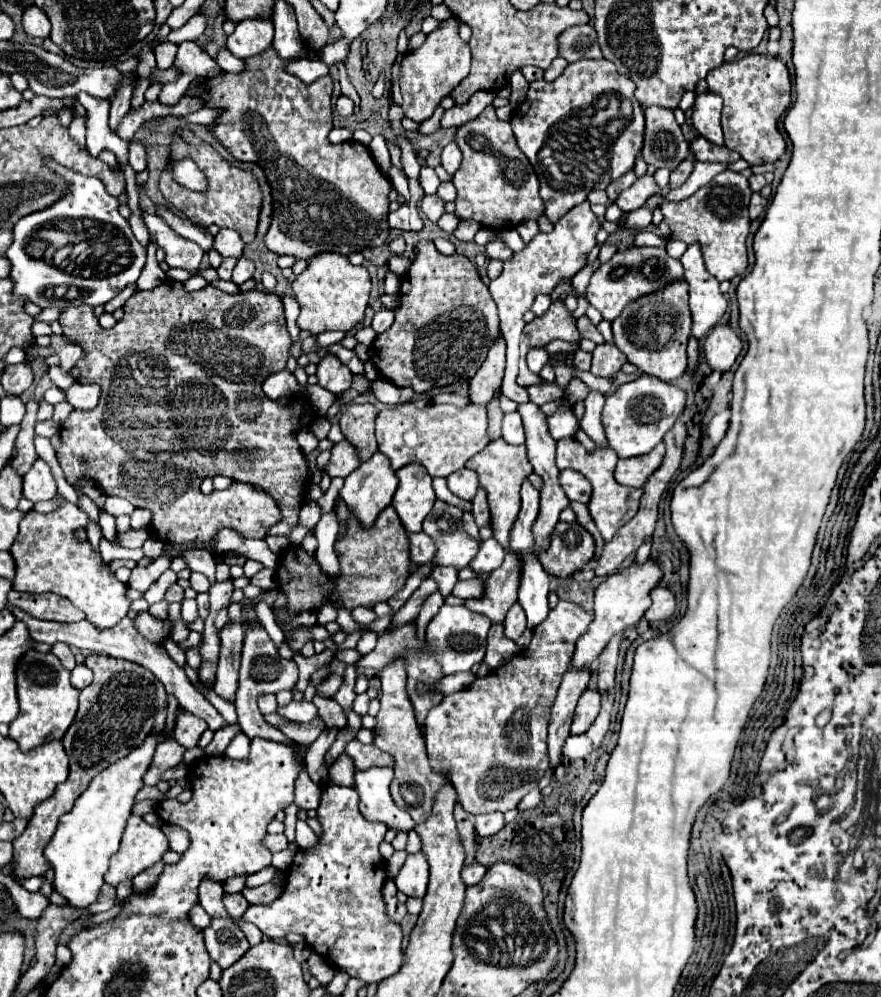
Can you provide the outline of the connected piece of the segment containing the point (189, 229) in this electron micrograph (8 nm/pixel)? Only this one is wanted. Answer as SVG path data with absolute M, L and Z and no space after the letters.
M156 207L156 215L160 217L164 217L164 221L168 221L168 225L172 225L172 229L178 229L178 233L182 235L182 237L186 237L186 239L190 239L190 241L194 241L194 243L198 243L206 253L208 251L212 251L214 249L214 237L208 233L208 229L204 229L204 227L198 227L198 225L194 225L192 221L184 221L184 219L180 219L178 215L174 215L170 209L166 209L166 207Z

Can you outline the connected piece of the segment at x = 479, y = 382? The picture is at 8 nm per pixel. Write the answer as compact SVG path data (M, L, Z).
M500 335L496 341L492 341L486 361L470 381L468 399L472 403L486 405L492 399L492 393L496 393L504 377L504 361L506 361L506 341Z

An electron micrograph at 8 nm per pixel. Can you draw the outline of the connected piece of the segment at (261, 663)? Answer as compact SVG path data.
M252 619L248 623L246 629L246 637L244 637L244 647L242 647L242 667L240 667L240 685L236 691L236 713L238 713L238 725L242 727L242 731L254 739L254 737L268 737L270 741L288 741L290 745L294 745L290 739L286 739L286 735L282 735L274 725L268 725L262 717L262 713L258 711L256 705L256 697L260 693L278 693L282 689L292 689L298 681L298 665L294 661L282 659L272 643L272 639L268 637L266 629L260 625L258 619Z

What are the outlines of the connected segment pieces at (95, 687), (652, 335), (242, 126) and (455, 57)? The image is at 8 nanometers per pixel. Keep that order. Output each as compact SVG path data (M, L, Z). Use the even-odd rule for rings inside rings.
M90 655L86 665L94 671L94 681L86 689L80 691L80 707L76 713L74 723L66 731L62 743L70 759L70 777L66 783L56 787L52 799L42 801L34 809L34 817L28 821L26 831L14 839L14 855L12 855L12 879L22 881L28 877L42 877L46 875L52 865L44 857L44 847L54 835L58 819L68 813L74 801L86 791L92 777L104 771L112 761L126 757L154 727L154 717L160 707L168 703L168 693L164 685L148 673L148 669L136 663L124 663L122 659L114 657L100 657Z
M684 279L652 291L624 307L620 317L612 321L614 343L626 355L628 363L636 365L642 373L654 375L660 381L674 381L686 371L686 345L690 339L690 309L688 309L688 283Z
M270 47L266 49L264 53L256 55L256 57L248 57L246 61L246 67L244 71L240 73L222 73L214 79L204 79L196 89L188 89L184 91L184 95L188 97L198 97L202 99L204 107L210 107L210 109L222 109L220 117L212 123L212 125L206 125L208 131L212 133L212 137L216 137L224 149L236 159L236 161L248 161L248 163L258 163L266 177L268 177L268 183L272 187L272 223L270 223L270 229L264 237L264 245L268 251L276 253L276 255L294 255L296 259L310 259L310 257L316 257L316 253L340 253L340 255L350 255L350 253L356 253L356 251L364 251L364 249L372 249L372 247L382 247L386 241L388 241L388 233L390 233L390 225L388 225L388 193L390 193L390 183L384 179L384 175L380 173L378 165L374 163L370 151L362 145L362 143L340 143L340 145L334 145L330 143L328 139L328 133L332 129L332 107L330 107L330 97L332 97L332 91L334 91L334 81L332 77L320 77L316 79L314 83L306 85L302 83L298 77L294 75L288 75L284 71L284 67L290 63L290 61L284 61L276 55L276 49Z
M452 17L442 23L440 29L430 33L424 45L416 51L406 51L402 57L402 75L400 75L400 91L402 91L402 109L404 115L416 123L422 123L432 117L434 109L440 105L444 97L452 93L456 85L470 71L470 47L458 35L458 19Z

